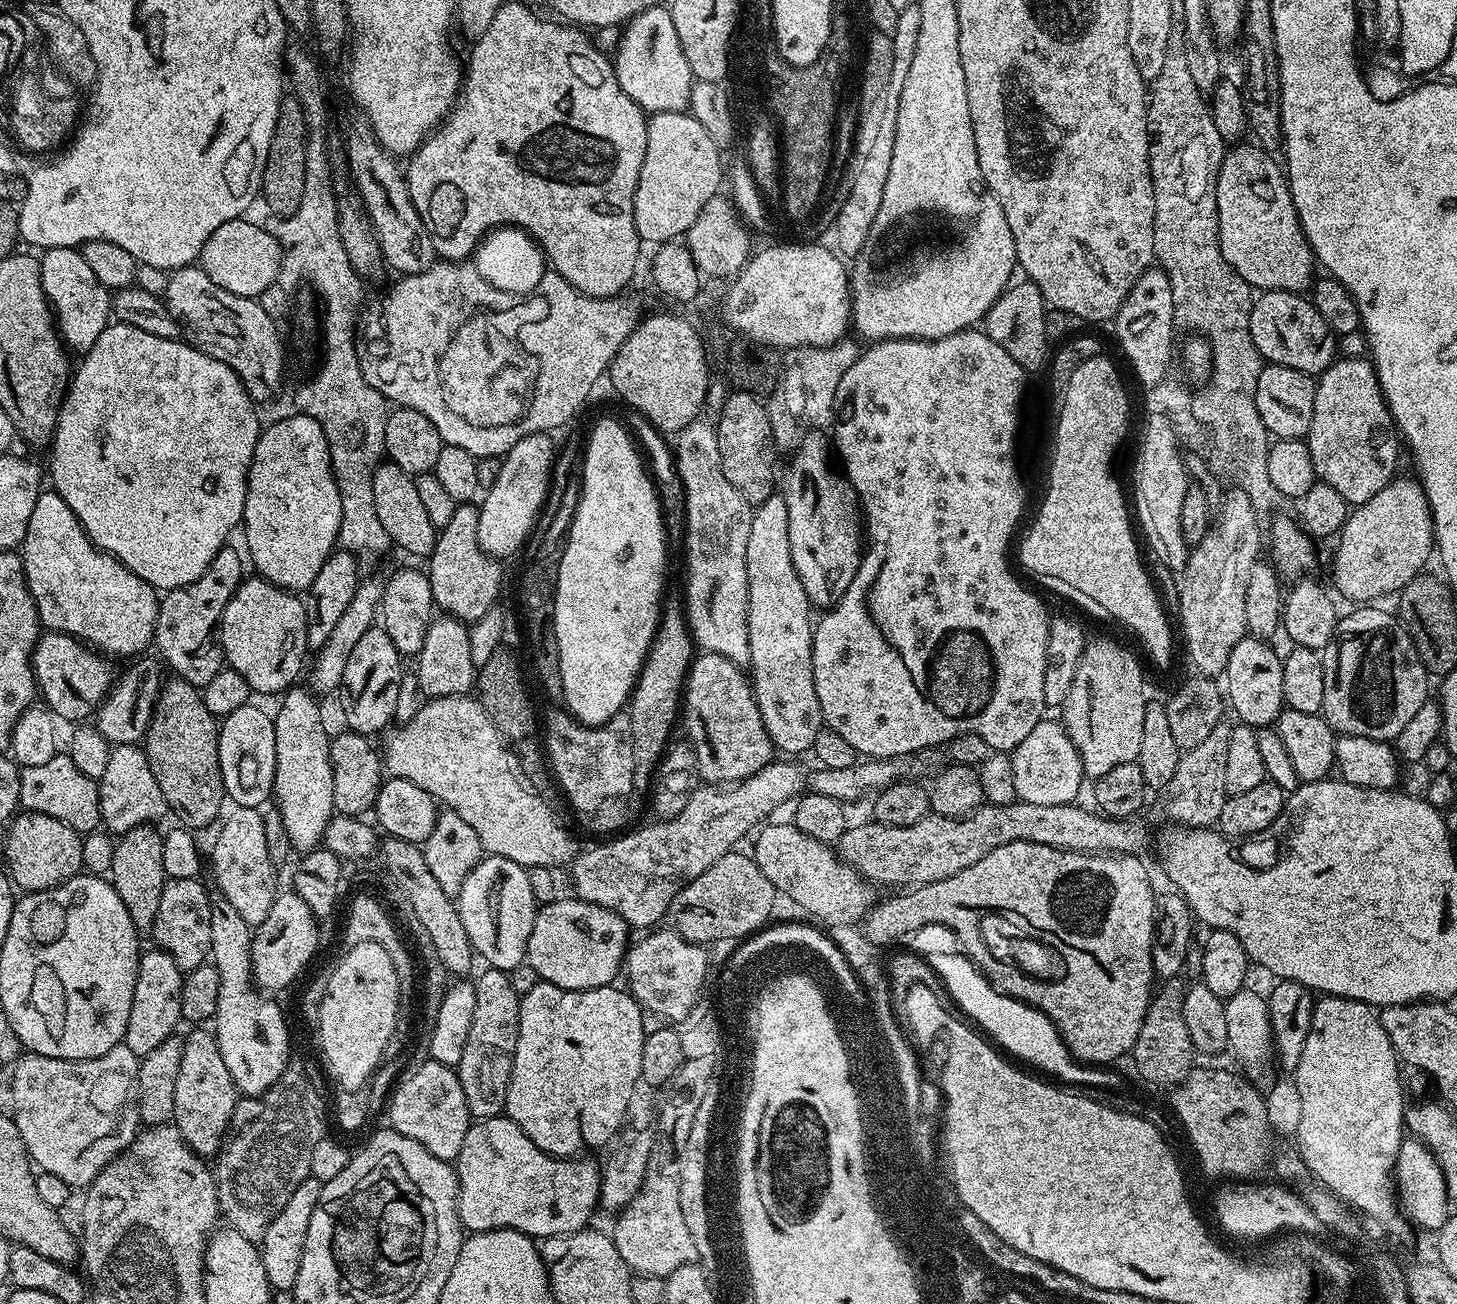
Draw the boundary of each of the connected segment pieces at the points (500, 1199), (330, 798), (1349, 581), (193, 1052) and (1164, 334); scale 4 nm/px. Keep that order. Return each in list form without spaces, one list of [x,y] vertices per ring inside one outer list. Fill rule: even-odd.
[[[506,1114],[469,1124],[454,1167],[460,1179],[460,1222],[469,1233],[495,1228],[518,1230],[533,1238],[565,1236],[589,1227],[592,1211],[600,1203],[601,1165],[585,1158],[554,1158],[544,1152]]]
[[[293,686],[279,697],[280,709],[274,712],[274,754],[276,777],[274,778],[274,804],[280,808],[286,834],[297,853],[311,852],[321,847],[326,826],[334,815],[334,770],[330,762],[330,731],[324,725],[320,713],[321,702],[307,687]]]
[[[1393,478],[1386,487],[1378,490],[1374,498],[1364,504],[1357,504],[1348,513],[1348,520],[1338,533],[1340,545],[1332,556],[1331,587],[1341,592],[1356,606],[1368,606],[1380,602],[1383,596],[1398,594],[1415,576],[1425,571],[1424,563],[1434,556],[1434,533],[1432,531],[1432,511],[1419,479],[1400,480]]]
[[[193,1027],[192,1033],[182,1040],[182,1066],[178,1066],[178,1082],[174,1082],[174,1126],[197,1156],[212,1158],[232,1127],[238,1093],[230,1070],[226,1070],[226,1062],[222,1062],[222,1054],[218,1054],[215,1035],[206,1029]]]
[[[1149,267],[1137,278],[1135,286],[1116,312],[1115,324],[1116,340],[1133,374],[1144,384],[1162,383],[1172,364],[1172,328],[1177,327],[1174,294],[1170,290],[1170,278],[1166,278],[1163,268]]]

